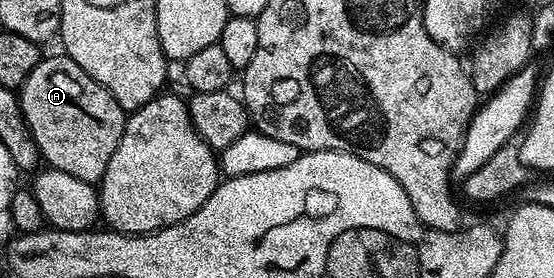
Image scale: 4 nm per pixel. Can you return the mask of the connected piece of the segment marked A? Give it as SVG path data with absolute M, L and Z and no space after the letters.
M65 55L59 57L43 56L36 67L32 67L32 75L24 79L20 90L22 102L22 118L30 128L30 134L36 139L41 160L51 169L59 169L68 175L76 175L76 179L84 179L91 183L101 182L104 171L108 167L108 159L112 159L112 151L120 143L126 126L127 110L116 103L114 96L105 89L84 67L80 67L73 59Z

